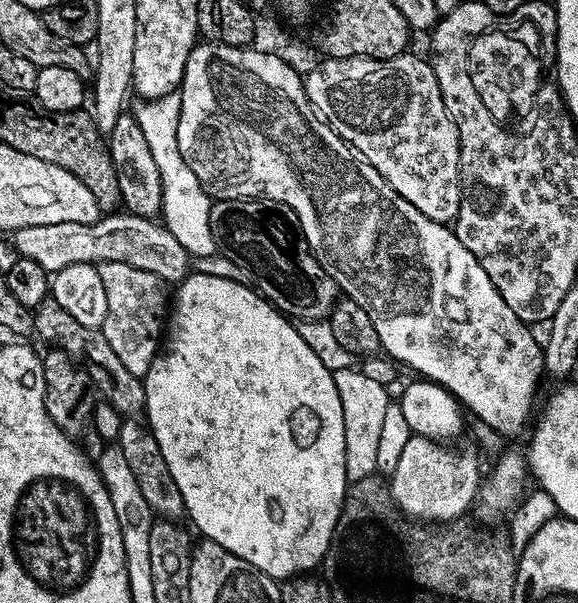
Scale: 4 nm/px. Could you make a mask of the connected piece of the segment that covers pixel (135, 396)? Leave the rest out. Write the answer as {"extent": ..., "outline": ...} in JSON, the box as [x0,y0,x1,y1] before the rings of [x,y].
{"extent":[33,298,147,418],"outline":[[[50,298],[44,300],[33,313],[34,335],[40,336],[47,346],[57,347],[78,361],[90,378],[94,391],[104,401],[110,403],[121,417],[135,418],[146,409],[147,395],[143,389],[142,379],[125,370],[121,358],[117,358],[117,353],[109,346],[109,342],[105,342],[105,334],[102,330],[81,326],[77,318],[71,317],[66,310],[61,310],[61,306],[57,306],[57,302]]]}

